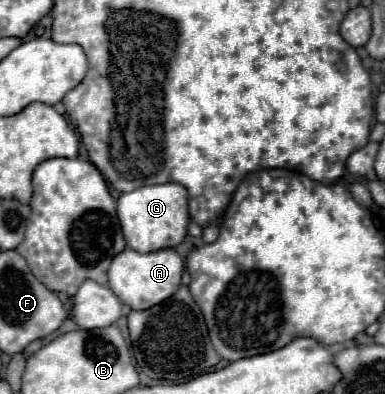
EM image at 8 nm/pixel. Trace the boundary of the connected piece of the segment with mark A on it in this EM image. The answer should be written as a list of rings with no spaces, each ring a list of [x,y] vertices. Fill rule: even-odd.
[[[124,249],[124,253],[118,253],[112,259],[112,265],[108,269],[108,287],[130,309],[144,311],[152,305],[158,305],[160,301],[166,301],[178,291],[182,269],[184,261],[174,249],[160,249],[152,253],[136,253],[134,249]]]

